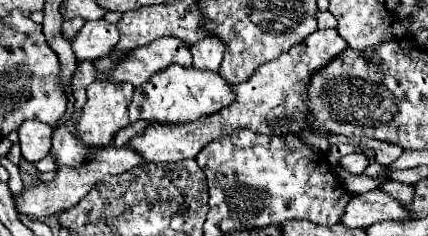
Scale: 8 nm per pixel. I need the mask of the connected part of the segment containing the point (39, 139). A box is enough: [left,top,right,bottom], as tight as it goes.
[19,120,53,162]

